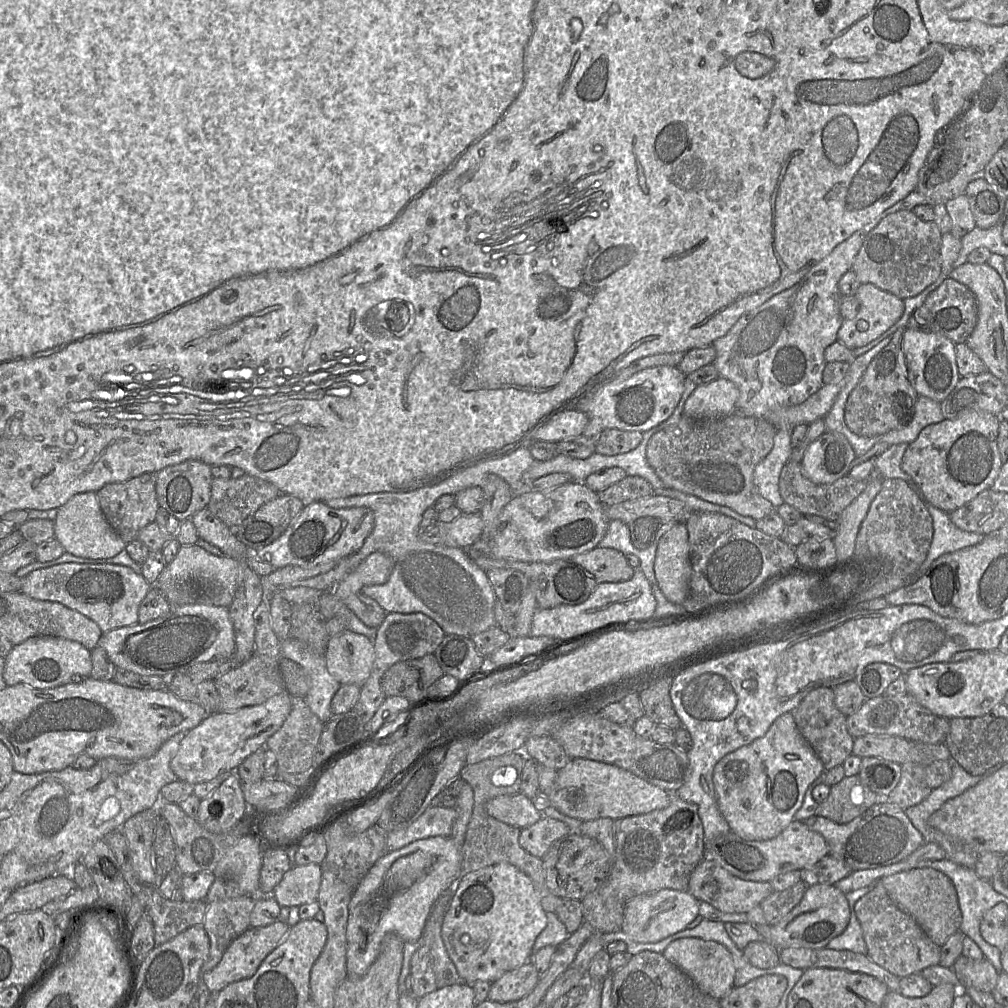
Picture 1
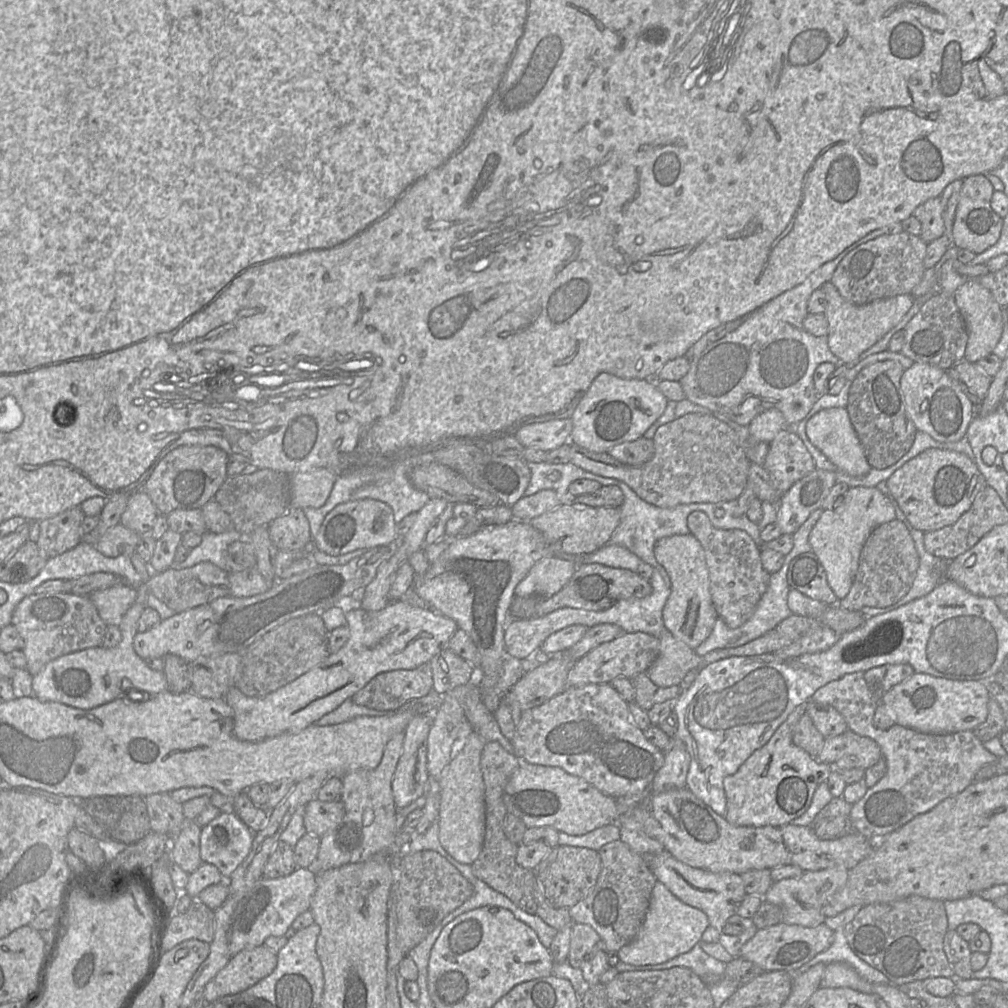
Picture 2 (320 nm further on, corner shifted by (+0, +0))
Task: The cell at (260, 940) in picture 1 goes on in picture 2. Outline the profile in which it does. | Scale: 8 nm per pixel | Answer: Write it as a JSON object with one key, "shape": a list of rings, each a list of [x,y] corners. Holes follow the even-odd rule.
{"shape":[[[265,945],[242,950],[205,986],[203,996],[213,1004],[224,996],[241,993],[270,975],[277,962],[277,954]]]}

